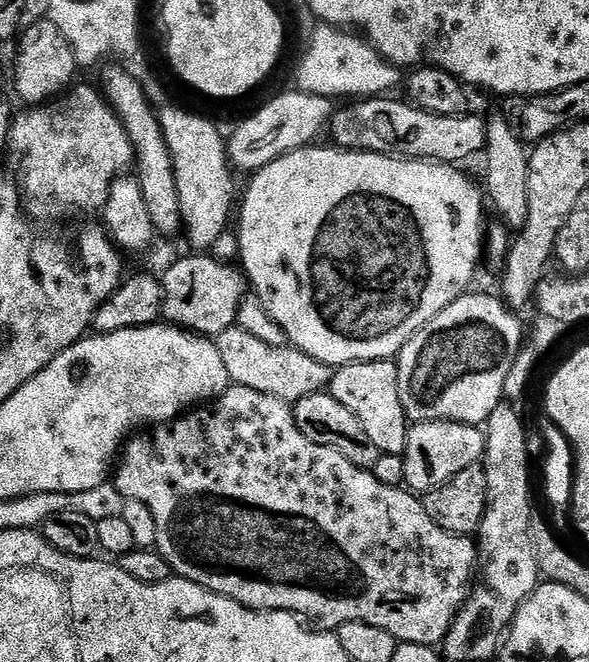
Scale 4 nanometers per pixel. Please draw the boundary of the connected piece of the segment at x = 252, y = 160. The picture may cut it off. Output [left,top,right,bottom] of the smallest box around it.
[227,90,334,174]

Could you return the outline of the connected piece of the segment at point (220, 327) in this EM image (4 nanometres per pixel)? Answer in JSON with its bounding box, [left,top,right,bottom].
[162,254,250,338]

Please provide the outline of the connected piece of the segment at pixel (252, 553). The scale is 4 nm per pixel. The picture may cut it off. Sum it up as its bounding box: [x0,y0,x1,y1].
[114,384,478,646]

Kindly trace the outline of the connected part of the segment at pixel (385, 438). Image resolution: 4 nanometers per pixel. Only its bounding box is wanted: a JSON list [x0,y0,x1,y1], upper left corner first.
[330,359,410,456]

